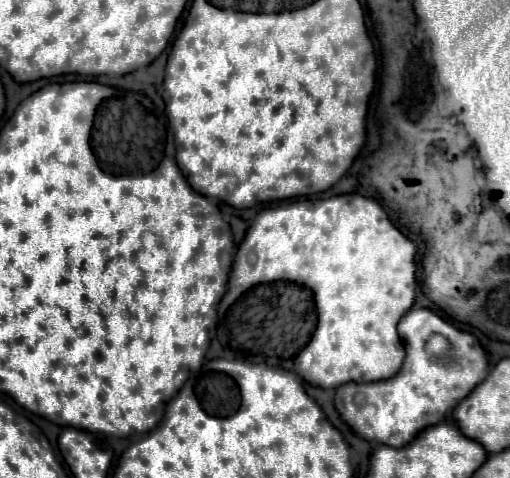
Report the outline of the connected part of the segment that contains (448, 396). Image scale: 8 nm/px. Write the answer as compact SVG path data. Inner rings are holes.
M428 308L408 310L398 324L398 332L406 344L406 358L400 372L380 382L342 384L336 390L334 398L336 410L356 434L394 448L406 446L410 438L416 438L418 432L446 418L450 408L454 410L458 402L464 400L488 374L488 358L478 338L470 332L458 330L454 324ZM432 332L440 332L442 336L448 336L448 340L452 340L456 356L454 362L434 362L426 354L426 342Z

